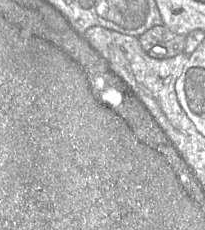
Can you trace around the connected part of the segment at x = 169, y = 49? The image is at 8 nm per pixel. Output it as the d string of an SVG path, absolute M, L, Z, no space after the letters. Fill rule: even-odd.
M164 25L155 26L138 37L142 49L151 57L157 59L168 59L183 53L186 36L172 32Z

